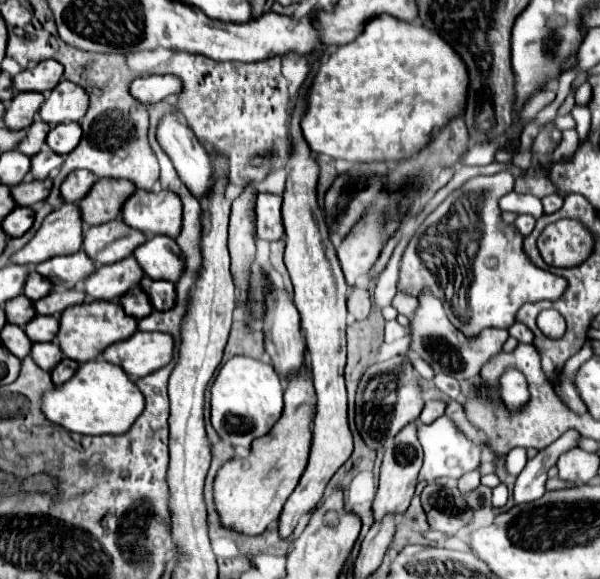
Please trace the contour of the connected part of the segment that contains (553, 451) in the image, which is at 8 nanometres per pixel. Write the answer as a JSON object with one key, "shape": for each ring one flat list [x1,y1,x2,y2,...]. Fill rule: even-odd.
{"shape":[[567,431,565,435,561,435,555,443,551,443,549,447,545,447,543,451,539,451,533,459,527,461,525,469,519,473,517,481,515,481,515,489,513,489,513,499,515,503,523,503,523,501,535,501,539,499,547,489,545,489,545,481,547,481,547,471,557,463,559,455,563,451,571,451,575,447,579,447,579,431]]}

